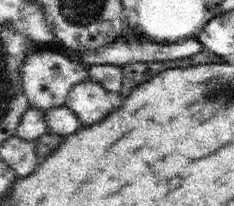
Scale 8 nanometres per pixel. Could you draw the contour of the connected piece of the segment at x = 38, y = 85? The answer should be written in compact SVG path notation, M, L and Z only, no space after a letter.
M37 52L27 56L22 68L22 83L30 108L47 111L65 105L66 97L74 84L89 78L88 68L56 52Z

